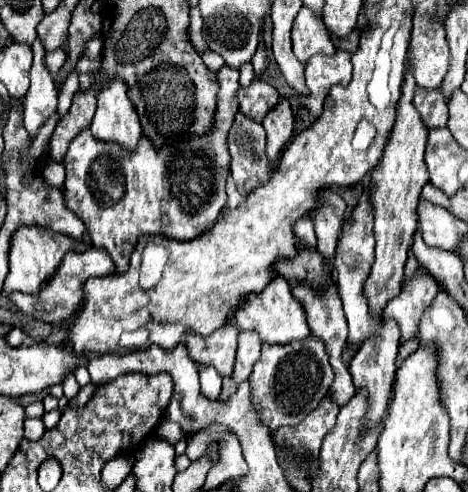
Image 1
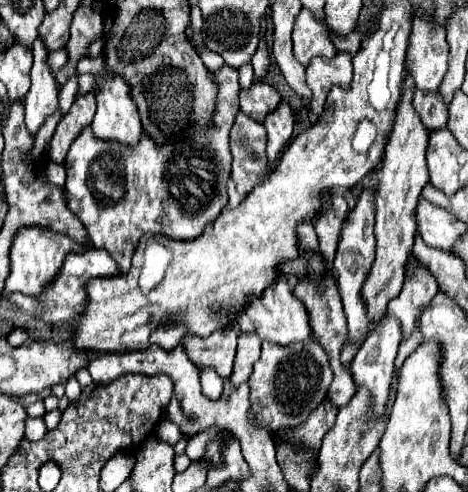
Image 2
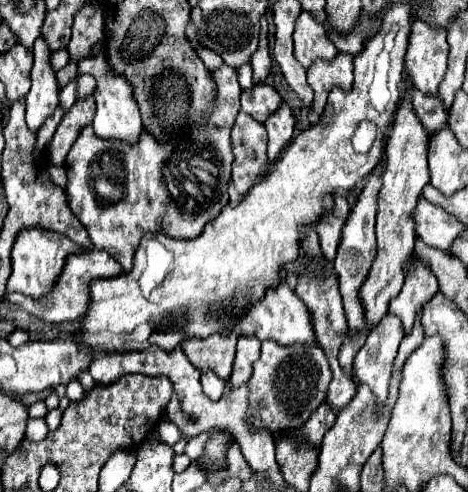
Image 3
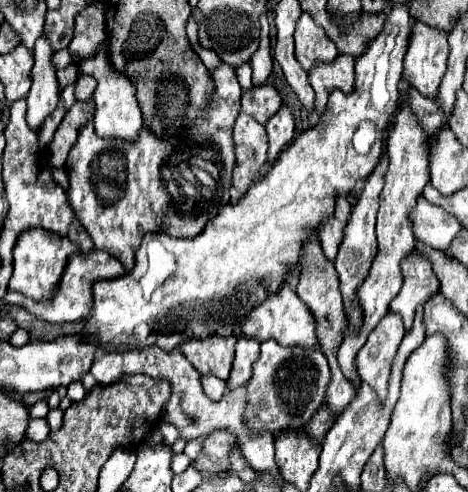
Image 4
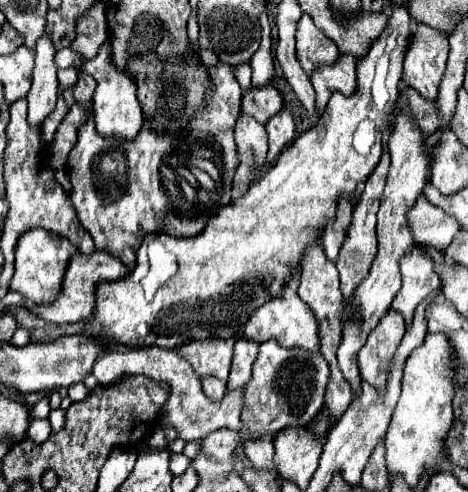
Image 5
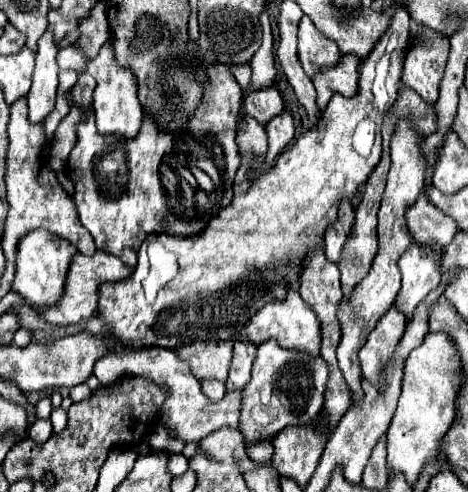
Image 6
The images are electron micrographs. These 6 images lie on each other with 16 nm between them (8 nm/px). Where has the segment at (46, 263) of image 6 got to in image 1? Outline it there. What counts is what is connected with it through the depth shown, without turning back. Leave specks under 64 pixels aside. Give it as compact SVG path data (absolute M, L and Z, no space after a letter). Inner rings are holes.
M20 226L10 242L10 252L8 252L8 276L4 280L4 294L10 292L26 292L26 294L36 294L42 286L42 280L48 280L48 276L52 276L52 270L58 268L62 256L68 250L86 250L90 246L90 238L88 234L84 236L84 240L74 240L66 234L60 232L52 232L52 230L44 230L38 226Z

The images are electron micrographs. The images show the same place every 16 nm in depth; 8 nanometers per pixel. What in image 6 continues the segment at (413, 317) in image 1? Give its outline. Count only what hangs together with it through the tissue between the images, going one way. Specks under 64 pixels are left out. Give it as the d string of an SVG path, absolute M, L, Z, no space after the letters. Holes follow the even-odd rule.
M414 242L410 250L400 258L402 288L394 300L394 306L404 312L406 322L412 318L416 306L440 284L440 272L432 256L430 244Z

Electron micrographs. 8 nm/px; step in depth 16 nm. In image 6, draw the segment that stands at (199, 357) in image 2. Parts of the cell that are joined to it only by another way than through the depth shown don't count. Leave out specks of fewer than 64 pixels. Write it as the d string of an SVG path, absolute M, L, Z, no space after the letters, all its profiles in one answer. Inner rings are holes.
M196 340L192 344L178 348L178 352L180 352L180 358L190 364L198 380L216 378L226 382L230 360L232 360L232 346L234 346L234 340L224 340L224 342Z

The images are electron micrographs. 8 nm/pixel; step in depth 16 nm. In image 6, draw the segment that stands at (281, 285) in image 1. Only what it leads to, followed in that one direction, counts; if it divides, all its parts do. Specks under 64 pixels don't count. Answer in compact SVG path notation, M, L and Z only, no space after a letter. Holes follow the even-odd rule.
M288 286L286 298L284 300L274 300L264 304L264 308L260 308L252 320L246 324L246 334L248 340L252 342L266 342L270 338L274 338L282 348L298 348L298 350L306 350L310 354L318 354L320 352L320 322L316 318L316 314L312 312L312 308L300 298L296 288Z

